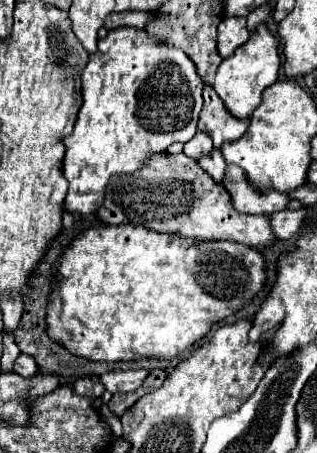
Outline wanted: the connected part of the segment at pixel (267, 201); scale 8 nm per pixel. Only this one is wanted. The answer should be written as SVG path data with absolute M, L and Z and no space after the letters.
M235 165L227 167L227 181L223 181L225 189L231 193L231 201L235 209L241 213L253 213L253 215L271 215L275 211L287 209L289 197L281 193L255 193L247 181L243 181L243 171L235 169Z

